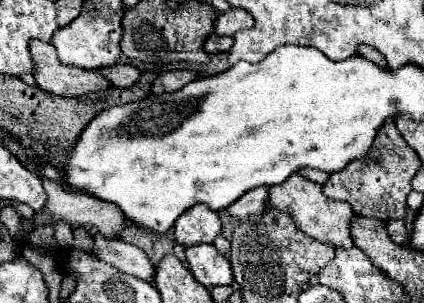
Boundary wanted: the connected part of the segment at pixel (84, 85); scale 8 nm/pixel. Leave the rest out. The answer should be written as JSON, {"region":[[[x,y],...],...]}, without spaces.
{"region":[[[40,40],[30,42],[30,56],[34,62],[36,84],[56,96],[80,96],[110,86],[98,70],[84,70],[58,62],[52,44]]]}

